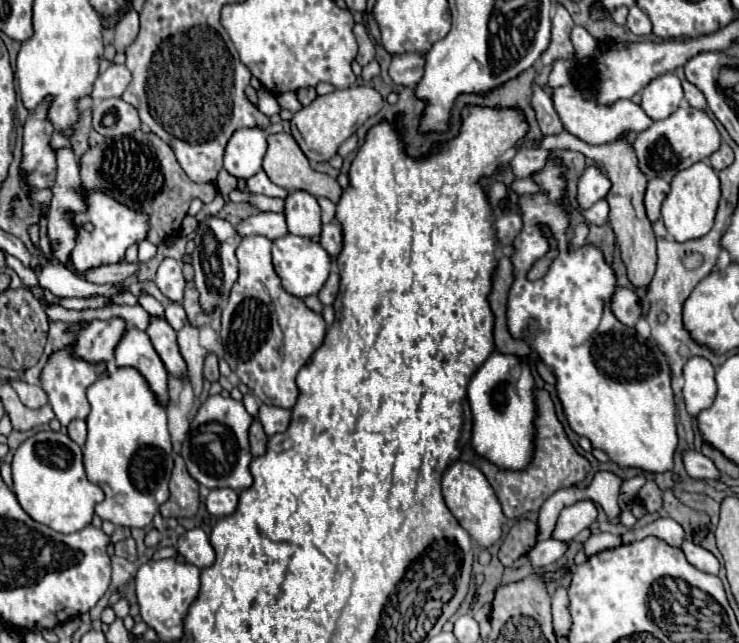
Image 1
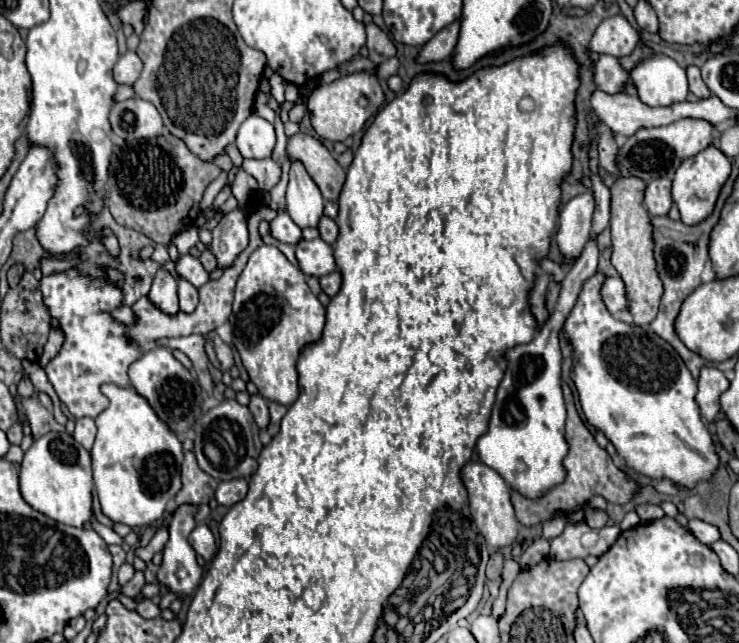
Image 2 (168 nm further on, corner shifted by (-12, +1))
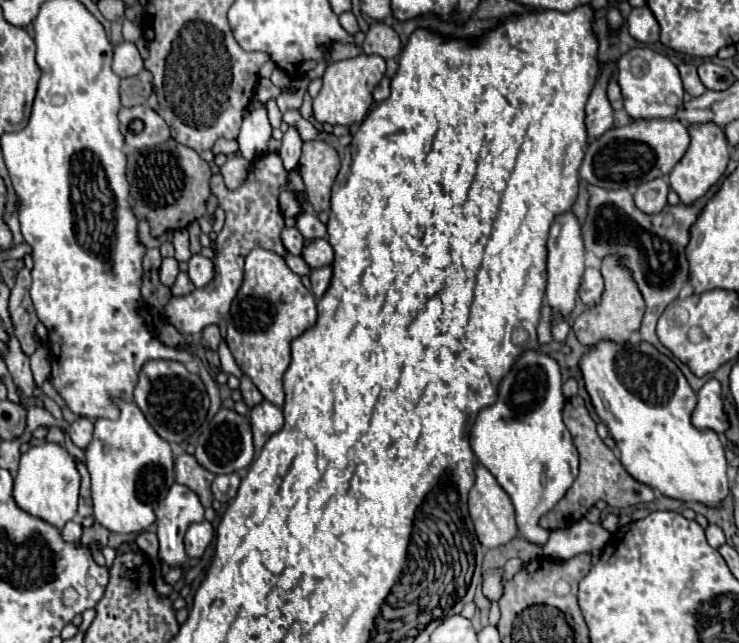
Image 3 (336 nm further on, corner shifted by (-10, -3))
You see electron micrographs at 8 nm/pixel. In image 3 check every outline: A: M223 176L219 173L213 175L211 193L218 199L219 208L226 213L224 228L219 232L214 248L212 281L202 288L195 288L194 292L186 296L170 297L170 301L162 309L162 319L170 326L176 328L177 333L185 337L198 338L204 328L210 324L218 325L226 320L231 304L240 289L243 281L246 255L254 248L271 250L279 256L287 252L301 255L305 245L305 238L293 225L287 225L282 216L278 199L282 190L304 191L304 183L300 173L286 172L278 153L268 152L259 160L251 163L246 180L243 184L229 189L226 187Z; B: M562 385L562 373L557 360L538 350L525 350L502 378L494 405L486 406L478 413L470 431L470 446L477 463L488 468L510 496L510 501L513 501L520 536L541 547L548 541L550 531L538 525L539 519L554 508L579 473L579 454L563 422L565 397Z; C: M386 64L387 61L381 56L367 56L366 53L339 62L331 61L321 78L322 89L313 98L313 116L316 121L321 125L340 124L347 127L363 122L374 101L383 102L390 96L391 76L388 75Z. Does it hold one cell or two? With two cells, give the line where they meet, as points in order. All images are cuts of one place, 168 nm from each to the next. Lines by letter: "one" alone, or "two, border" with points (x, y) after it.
A: two, border (287, 225), (280, 231), (281, 243), (287, 251)
B: one
C: two, border (388, 75), (373, 89), (372, 98), (374, 100)

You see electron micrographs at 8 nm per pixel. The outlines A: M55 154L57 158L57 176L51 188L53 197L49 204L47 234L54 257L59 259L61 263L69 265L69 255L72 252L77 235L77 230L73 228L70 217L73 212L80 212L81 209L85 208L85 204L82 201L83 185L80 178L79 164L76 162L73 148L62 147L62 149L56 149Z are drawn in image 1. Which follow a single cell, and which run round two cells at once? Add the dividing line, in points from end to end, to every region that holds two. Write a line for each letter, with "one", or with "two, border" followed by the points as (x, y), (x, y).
A: one

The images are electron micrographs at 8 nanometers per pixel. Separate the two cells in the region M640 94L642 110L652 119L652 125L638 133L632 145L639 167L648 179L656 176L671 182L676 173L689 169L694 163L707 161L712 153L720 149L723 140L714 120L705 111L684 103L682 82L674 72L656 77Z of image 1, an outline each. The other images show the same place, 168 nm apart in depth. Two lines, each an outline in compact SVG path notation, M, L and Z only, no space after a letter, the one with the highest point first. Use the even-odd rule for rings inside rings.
M674 72L656 77L640 94L642 110L652 122L670 117L684 103L682 82Z
M683 103L675 114L661 121L653 121L648 129L638 133L632 145L639 167L648 179L656 176L671 182L676 173L689 169L694 163L707 161L712 153L716 153L723 142L720 136L714 120L705 111Z

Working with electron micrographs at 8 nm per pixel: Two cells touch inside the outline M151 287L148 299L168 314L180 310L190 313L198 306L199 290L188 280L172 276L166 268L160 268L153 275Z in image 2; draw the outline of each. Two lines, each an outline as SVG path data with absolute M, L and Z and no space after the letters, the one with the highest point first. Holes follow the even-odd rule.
M160 268L153 275L153 282L147 296L160 310L168 314L176 314L180 311L177 295L178 278L172 276L166 268Z
M179 277L177 295L179 299L179 308L183 312L193 312L198 306L199 290L188 282L188 280Z

